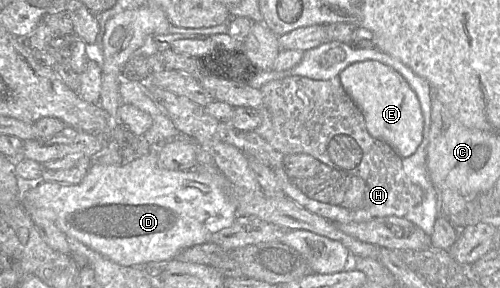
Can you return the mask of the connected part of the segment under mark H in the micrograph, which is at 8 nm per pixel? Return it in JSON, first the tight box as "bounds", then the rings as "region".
{"bounds":[260,76,423,223],"region":[[[290,76],[279,80],[272,80],[260,88],[264,107],[272,119],[272,137],[268,141],[271,151],[271,169],[276,174],[283,193],[304,209],[317,214],[332,223],[360,223],[385,216],[404,217],[413,207],[423,200],[423,190],[414,184],[405,174],[401,157],[385,142],[372,137],[365,125],[364,117],[359,107],[343,89],[339,77],[329,80],[313,80],[303,76]]]}

